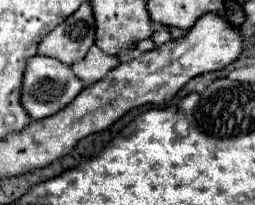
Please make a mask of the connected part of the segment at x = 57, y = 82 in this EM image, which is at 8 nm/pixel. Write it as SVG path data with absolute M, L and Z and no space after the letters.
M33 56L27 60L25 74L23 74L21 104L31 120L41 120L65 108L81 92L81 88L83 88L81 80L73 74L73 70L67 64L55 58L47 58L47 56Z

